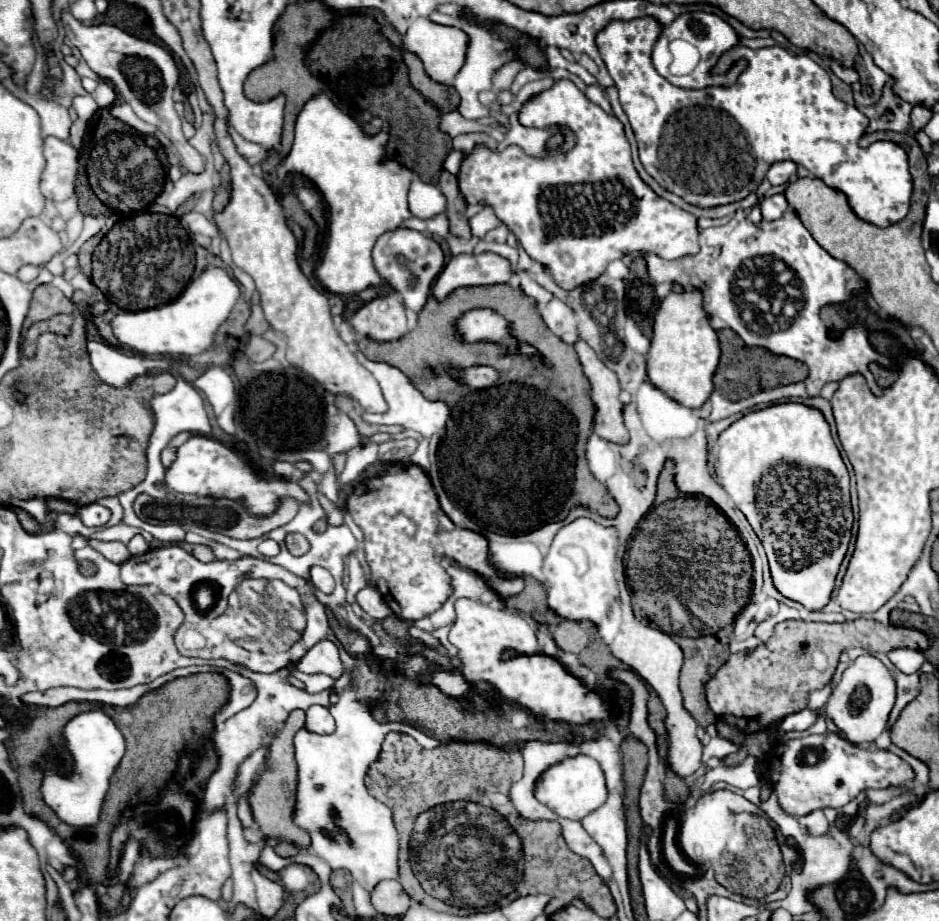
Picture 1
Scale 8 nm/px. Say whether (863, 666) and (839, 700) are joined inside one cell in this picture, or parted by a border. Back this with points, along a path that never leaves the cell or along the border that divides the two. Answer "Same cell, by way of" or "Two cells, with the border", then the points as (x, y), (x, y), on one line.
Same cell, by way of (849, 681)

